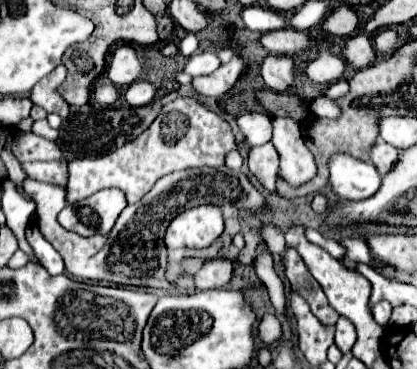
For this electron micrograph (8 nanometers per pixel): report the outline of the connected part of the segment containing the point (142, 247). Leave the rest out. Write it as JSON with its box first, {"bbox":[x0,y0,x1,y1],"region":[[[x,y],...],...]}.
{"bbox":[22,166,272,292],"region":[[[226,166],[216,168],[190,168],[182,172],[172,172],[168,176],[162,176],[154,188],[144,194],[144,198],[138,204],[130,204],[122,210],[118,216],[114,228],[110,230],[108,238],[106,234],[94,234],[94,236],[80,236],[76,232],[64,230],[56,216],[66,203],[66,191],[60,186],[42,184],[36,180],[26,178],[22,182],[22,190],[36,202],[36,214],[38,214],[38,228],[44,234],[44,238],[60,252],[65,264],[65,272],[79,281],[114,282],[120,286],[138,286],[138,288],[158,288],[164,292],[174,290],[174,286],[166,280],[166,268],[168,268],[168,250],[164,244],[164,232],[170,224],[170,220],[180,214],[186,208],[202,206],[202,204],[216,204],[216,206],[228,206],[232,204],[238,210],[248,210],[252,216],[272,216],[262,214],[262,210],[268,210],[266,200],[262,194],[250,184],[250,180],[238,172],[230,170]]]}

